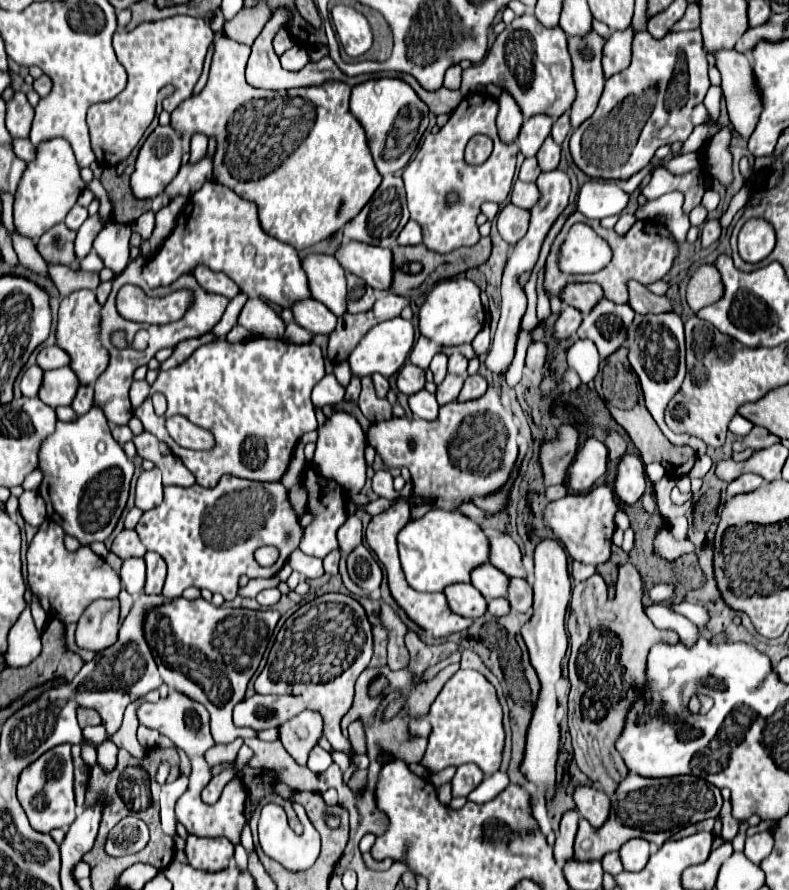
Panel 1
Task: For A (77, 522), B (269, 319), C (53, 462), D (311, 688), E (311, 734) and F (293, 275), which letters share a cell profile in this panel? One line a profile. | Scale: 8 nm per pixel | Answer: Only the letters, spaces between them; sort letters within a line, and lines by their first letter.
A C
B
D
E
F

